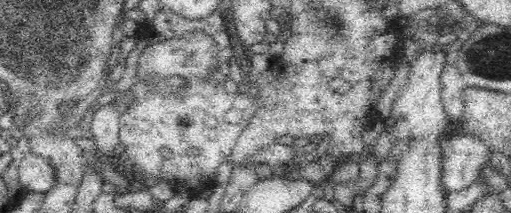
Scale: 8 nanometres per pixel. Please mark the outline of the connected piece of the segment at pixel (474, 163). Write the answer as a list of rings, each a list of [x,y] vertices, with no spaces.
[[[452,134],[439,141],[443,157],[440,169],[446,193],[467,188],[482,174],[492,151],[486,142],[469,134]]]

